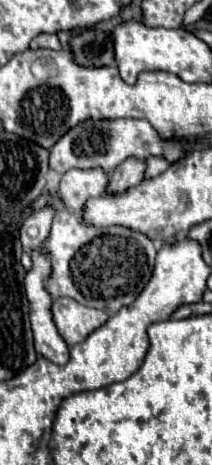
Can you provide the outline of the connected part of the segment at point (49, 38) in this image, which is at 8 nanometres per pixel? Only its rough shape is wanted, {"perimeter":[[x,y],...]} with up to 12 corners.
{"perimeter":[[40,34],[30,48],[60,50],[56,34]]}

